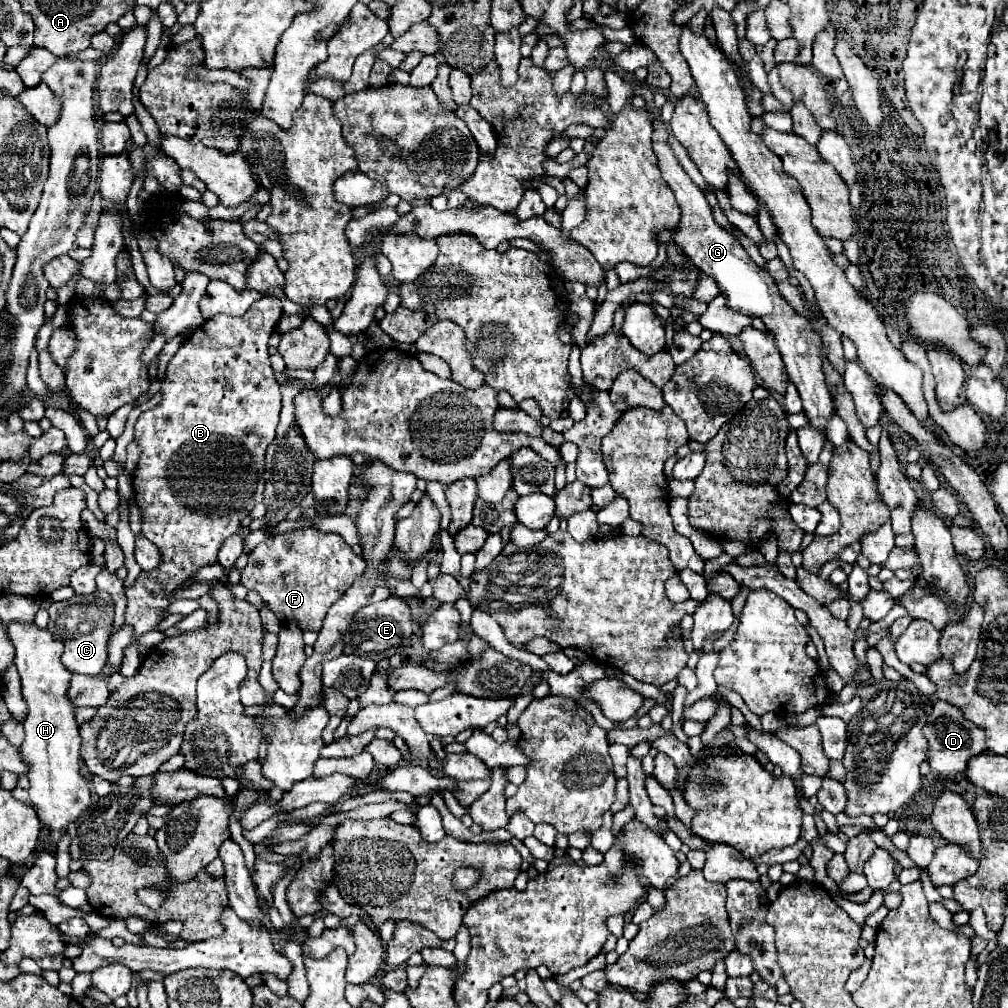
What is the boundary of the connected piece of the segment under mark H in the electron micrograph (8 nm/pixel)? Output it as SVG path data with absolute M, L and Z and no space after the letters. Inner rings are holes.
M9 622L7 634L15 646L15 666L29 706L23 722L25 742L21 744L23 760L29 764L29 796L39 820L49 826L53 840L57 840L67 830L67 824L75 822L91 806L89 782L79 772L81 736L75 722L75 706L67 698L71 672L61 664L63 642L53 638L49 630L39 628L35 622Z

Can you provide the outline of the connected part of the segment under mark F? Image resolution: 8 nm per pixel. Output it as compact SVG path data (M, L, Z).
M305 528L261 542L241 570L241 584L255 590L281 622L297 622L301 630L319 632L329 606L345 594L359 572L365 572L363 556L357 556L339 534Z

